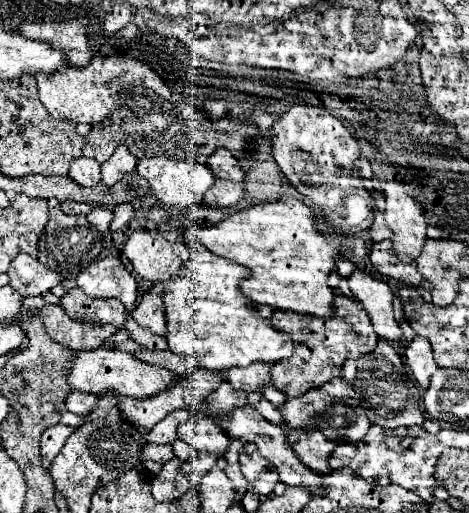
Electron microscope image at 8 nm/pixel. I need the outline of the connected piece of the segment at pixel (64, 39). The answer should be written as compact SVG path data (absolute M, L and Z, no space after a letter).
M88 17L68 23L24 23L18 31L36 41L48 41L66 53L66 59L74 67L86 67L92 61L92 49L86 37Z

